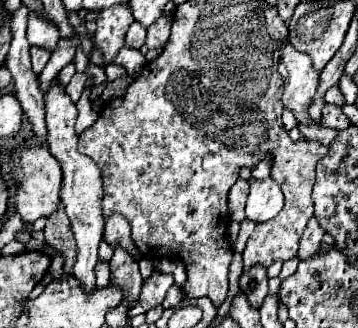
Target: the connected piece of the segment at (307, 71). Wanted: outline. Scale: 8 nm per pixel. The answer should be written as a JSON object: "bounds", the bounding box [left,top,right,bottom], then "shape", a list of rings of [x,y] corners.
{"bounds":[279,41,319,125],"shape":[[[289,41],[281,47],[281,61],[279,61],[279,73],[283,75],[283,107],[289,109],[299,123],[315,125],[309,119],[309,103],[317,91],[319,85],[319,73],[313,69],[311,57],[305,53],[299,53],[293,49]]]}

